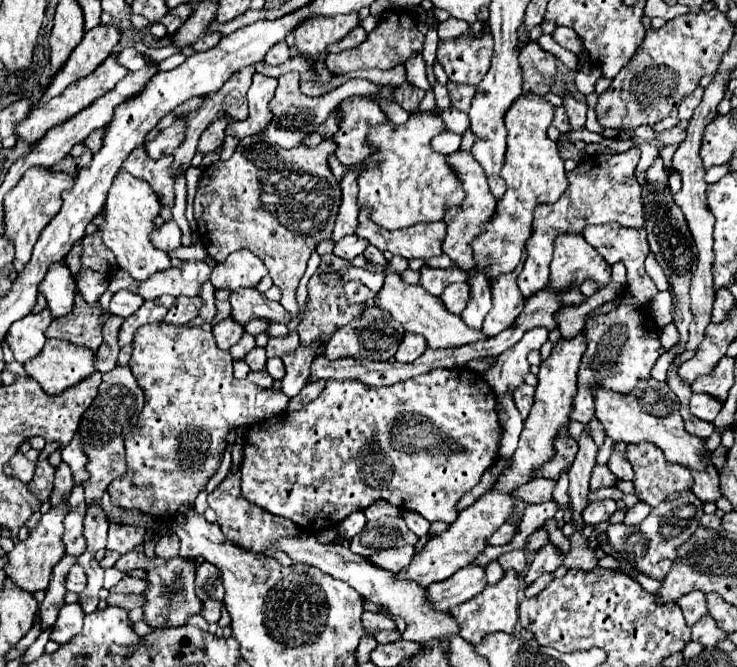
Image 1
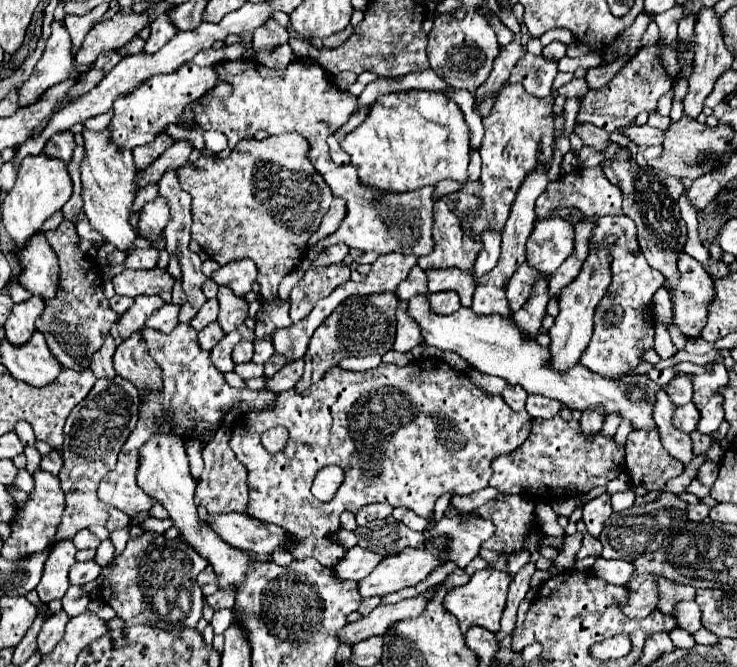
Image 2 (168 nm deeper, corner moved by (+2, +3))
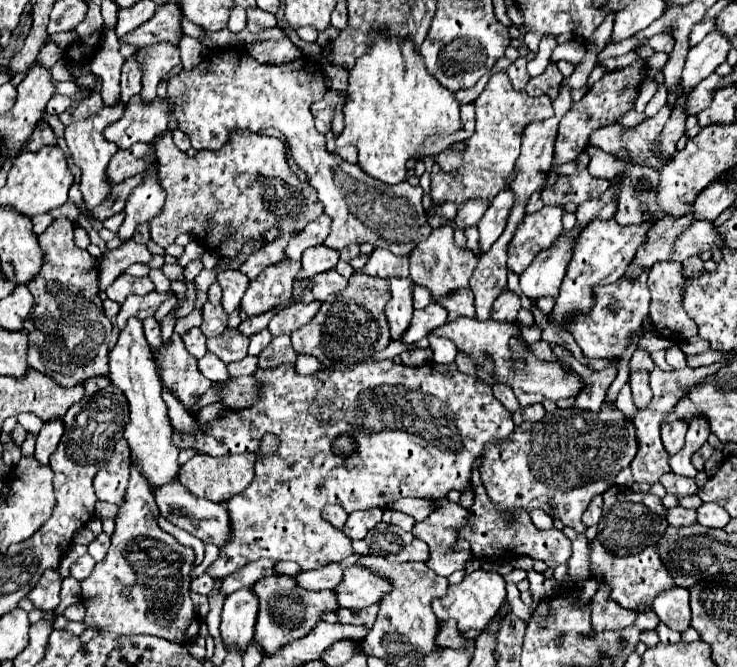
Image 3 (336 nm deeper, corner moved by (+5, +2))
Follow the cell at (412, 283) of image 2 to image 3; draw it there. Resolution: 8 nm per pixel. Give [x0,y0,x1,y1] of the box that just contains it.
[413,285,431,309]

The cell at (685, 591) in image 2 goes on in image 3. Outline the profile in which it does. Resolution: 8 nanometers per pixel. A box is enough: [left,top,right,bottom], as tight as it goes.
[589,537,675,609]

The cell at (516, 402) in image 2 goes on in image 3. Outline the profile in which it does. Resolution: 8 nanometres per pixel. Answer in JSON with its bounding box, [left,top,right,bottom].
[493,383,521,413]

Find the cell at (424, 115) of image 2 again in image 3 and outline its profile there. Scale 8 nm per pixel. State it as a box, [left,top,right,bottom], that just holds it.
[335,33,463,183]

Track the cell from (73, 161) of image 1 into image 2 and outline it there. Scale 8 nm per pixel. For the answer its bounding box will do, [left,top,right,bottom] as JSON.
[44,132,76,164]

